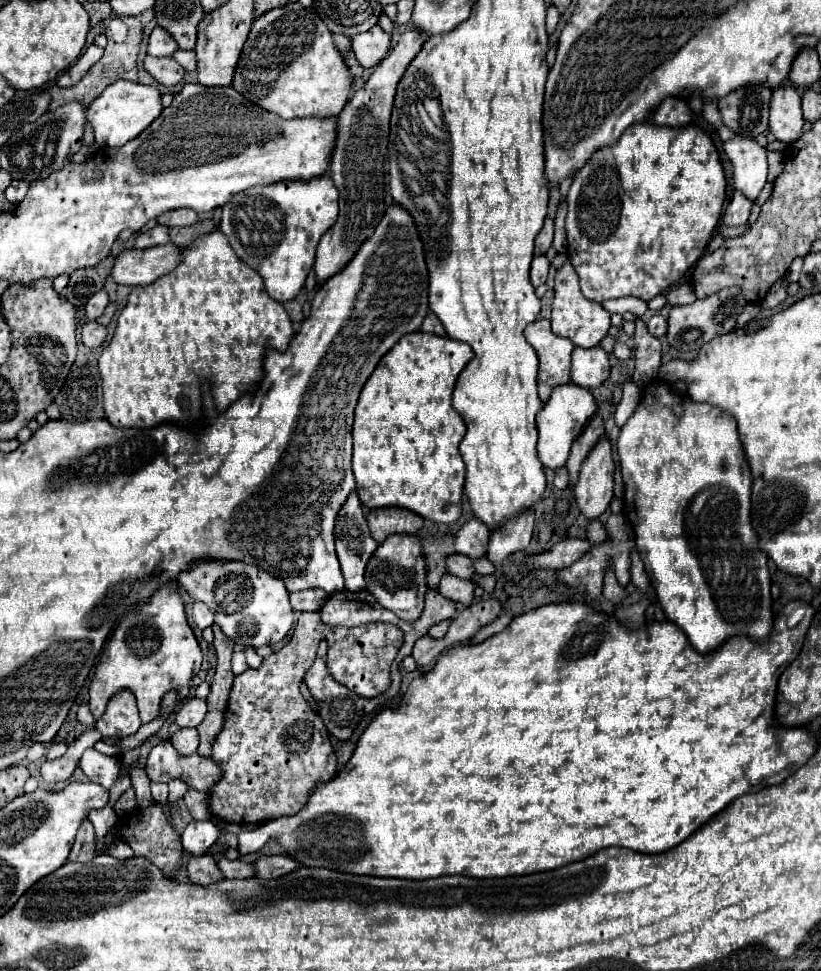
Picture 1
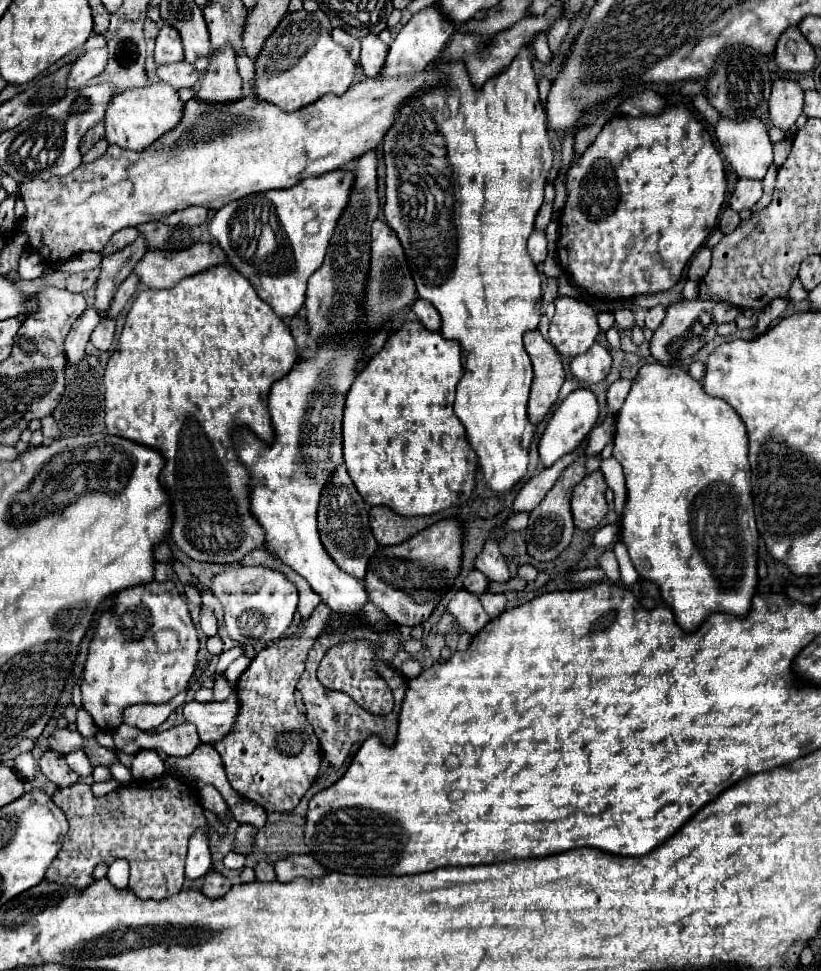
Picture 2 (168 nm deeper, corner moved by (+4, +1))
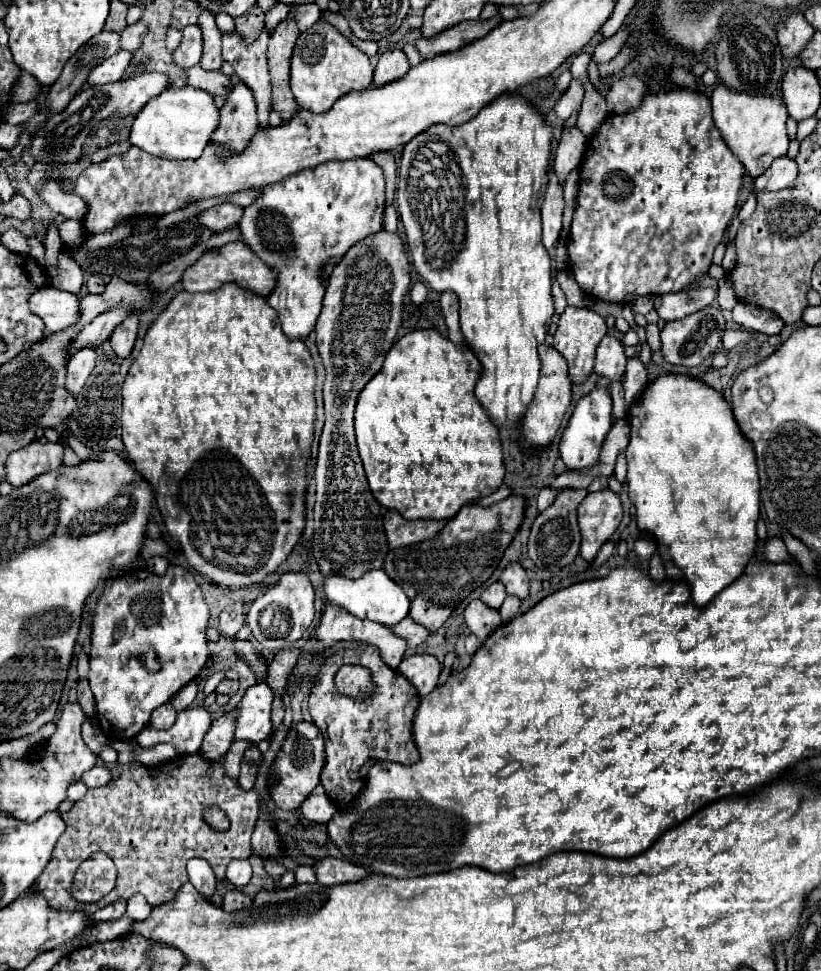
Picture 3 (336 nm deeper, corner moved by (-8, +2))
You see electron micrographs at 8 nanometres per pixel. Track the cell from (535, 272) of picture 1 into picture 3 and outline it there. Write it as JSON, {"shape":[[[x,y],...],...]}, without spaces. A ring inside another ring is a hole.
{"shape":[[[549,169],[549,183],[545,191],[545,201],[541,205],[543,215],[543,245],[549,249],[555,245],[559,231],[561,231],[561,217],[563,217],[563,187],[553,169]]]}

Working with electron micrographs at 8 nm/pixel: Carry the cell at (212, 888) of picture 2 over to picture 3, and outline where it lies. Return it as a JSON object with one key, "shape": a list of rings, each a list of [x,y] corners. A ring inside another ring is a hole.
{"shape":[[[227,891],[223,897],[223,905],[225,911],[239,911],[239,909],[247,909],[251,907],[251,899],[247,895],[243,895],[241,891]]]}

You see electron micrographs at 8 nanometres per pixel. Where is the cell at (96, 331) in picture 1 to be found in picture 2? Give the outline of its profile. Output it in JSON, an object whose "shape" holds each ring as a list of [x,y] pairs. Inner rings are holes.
{"shape":[[[101,318],[101,322],[97,324],[97,328],[91,334],[93,346],[99,348],[99,350],[109,350],[111,342],[113,342],[113,332],[115,332],[115,322]]]}

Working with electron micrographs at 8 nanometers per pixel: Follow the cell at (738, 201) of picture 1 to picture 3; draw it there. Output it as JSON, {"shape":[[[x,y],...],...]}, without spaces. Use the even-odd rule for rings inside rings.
{"shape":[[[787,155],[775,159],[775,163],[765,171],[765,175],[755,179],[755,191],[779,191],[785,187],[791,187],[799,169],[795,159],[789,159]]]}

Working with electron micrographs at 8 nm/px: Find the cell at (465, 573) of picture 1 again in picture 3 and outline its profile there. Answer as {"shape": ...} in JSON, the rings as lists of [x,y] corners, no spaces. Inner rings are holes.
{"shape":[[[493,583],[491,587],[487,587],[487,589],[483,591],[481,601],[483,601],[487,607],[491,607],[491,609],[499,609],[499,607],[503,605],[505,597],[507,597],[505,587],[503,587],[501,583]]]}

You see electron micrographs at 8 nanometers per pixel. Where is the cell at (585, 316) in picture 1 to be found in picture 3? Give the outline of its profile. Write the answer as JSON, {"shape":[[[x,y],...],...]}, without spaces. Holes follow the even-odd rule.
{"shape":[[[565,307],[559,327],[553,335],[553,347],[563,355],[563,359],[569,365],[569,377],[573,385],[581,385],[587,381],[587,377],[593,373],[593,357],[599,341],[607,335],[607,325],[601,315],[589,309],[575,309],[575,307]]]}

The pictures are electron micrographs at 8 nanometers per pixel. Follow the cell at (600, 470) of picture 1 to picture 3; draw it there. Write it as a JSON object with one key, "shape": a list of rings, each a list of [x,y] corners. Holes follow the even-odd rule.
{"shape":[[[611,489],[589,493],[579,509],[579,529],[581,529],[581,549],[579,555],[585,561],[593,561],[601,545],[615,533],[621,523],[623,507],[619,497]]]}

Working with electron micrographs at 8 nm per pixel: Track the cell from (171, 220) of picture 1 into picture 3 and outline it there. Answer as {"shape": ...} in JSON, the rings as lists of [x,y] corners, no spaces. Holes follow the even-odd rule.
{"shape":[[[221,203],[221,205],[215,205],[207,211],[203,211],[199,215],[199,223],[209,227],[211,231],[219,233],[219,231],[225,231],[225,229],[231,229],[233,225],[237,225],[241,221],[241,217],[243,217],[243,207],[233,205],[233,203]]]}

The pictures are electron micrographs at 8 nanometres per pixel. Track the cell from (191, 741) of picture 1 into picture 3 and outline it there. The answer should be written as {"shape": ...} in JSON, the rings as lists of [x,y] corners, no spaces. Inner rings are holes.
{"shape":[[[231,709],[229,713],[213,721],[211,729],[207,731],[201,743],[201,751],[203,755],[207,755],[207,759],[219,759],[229,751],[235,739],[235,717],[237,717],[237,711]]]}

